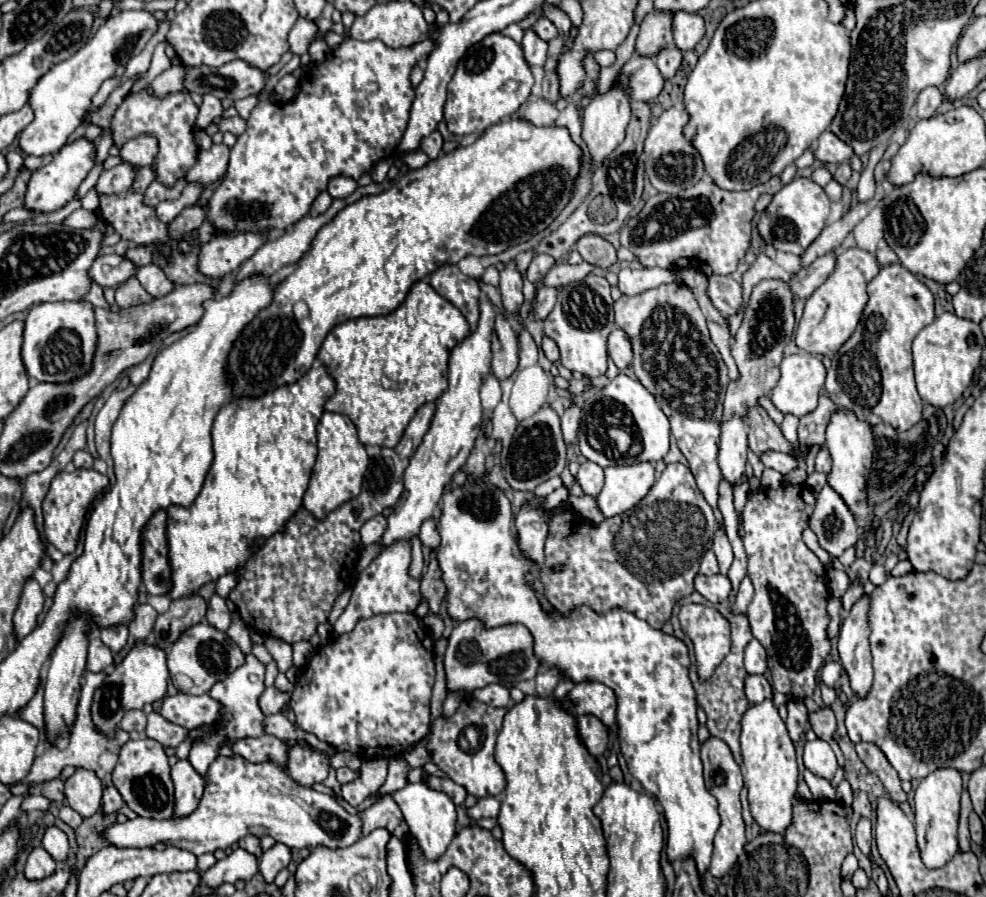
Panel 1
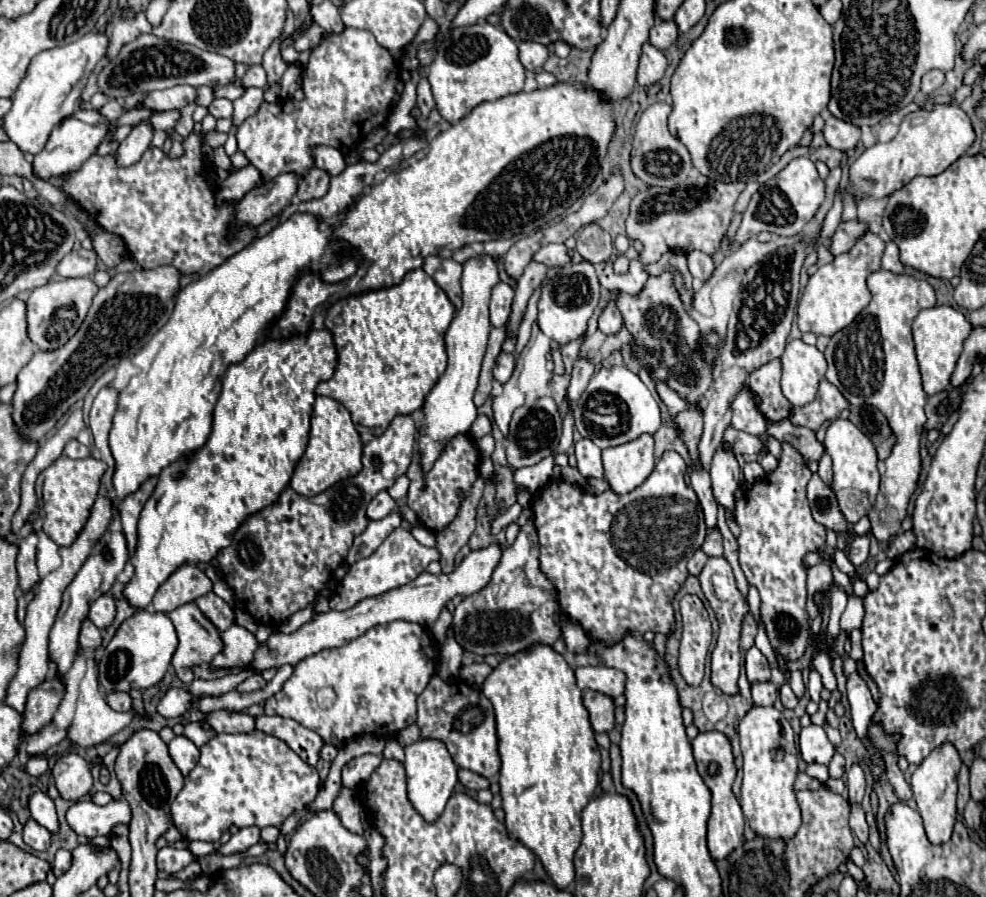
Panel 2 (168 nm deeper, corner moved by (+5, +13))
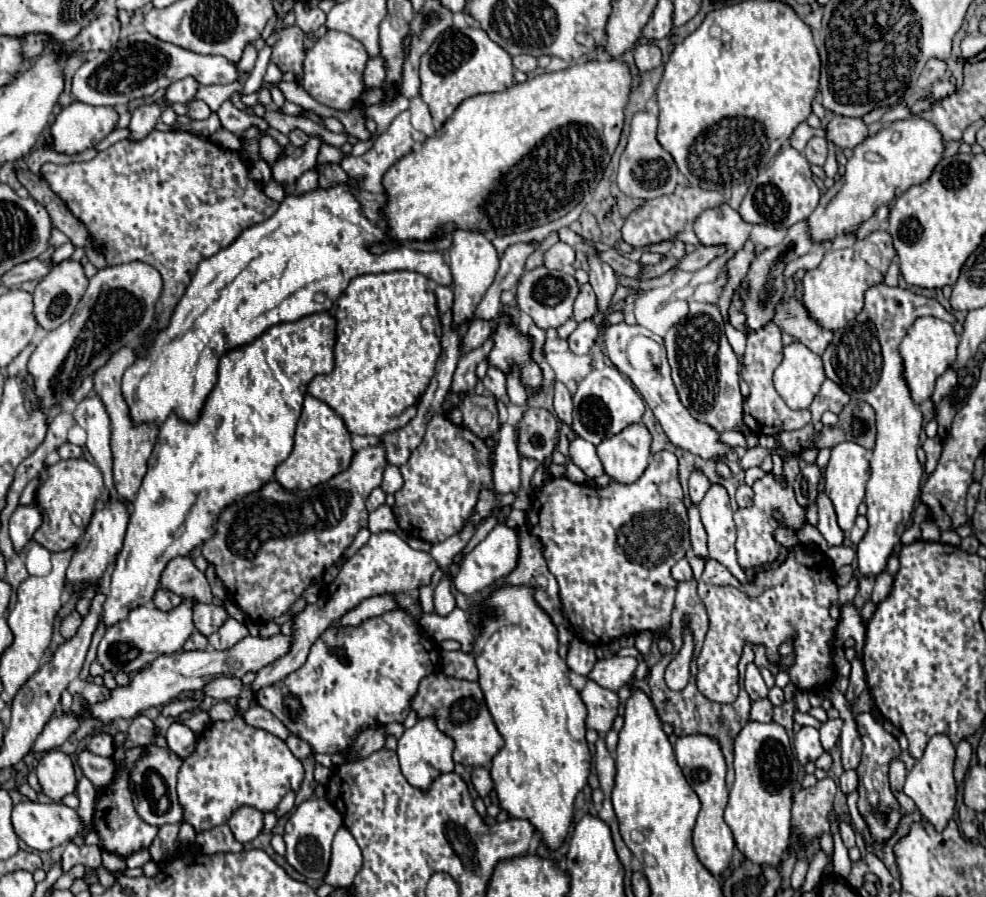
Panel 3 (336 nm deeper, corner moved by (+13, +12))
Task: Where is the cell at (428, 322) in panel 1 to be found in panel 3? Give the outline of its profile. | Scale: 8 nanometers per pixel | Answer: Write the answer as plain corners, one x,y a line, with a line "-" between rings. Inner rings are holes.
409,270
357,276
335,300
329,316
337,320
335,368
331,374
315,376
307,392
329,404
343,418
351,434
383,436
403,428
415,416
417,402
427,390
427,384
435,374
435,360
439,358
441,322
431,280
419,272

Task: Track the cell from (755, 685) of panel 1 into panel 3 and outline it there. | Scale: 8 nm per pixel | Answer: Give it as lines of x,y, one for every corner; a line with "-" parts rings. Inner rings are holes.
759,698
751,702
751,720
767,722
773,716
773,704
767,698

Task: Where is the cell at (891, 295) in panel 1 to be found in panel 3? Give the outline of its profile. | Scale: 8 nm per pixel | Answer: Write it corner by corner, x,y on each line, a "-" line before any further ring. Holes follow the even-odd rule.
871,286
865,292
865,308
861,314
851,322
849,328
843,330
841,336
833,336
831,344
821,356
825,364
825,376
851,398
873,406
877,414
877,446
871,458
871,478
867,482
865,496
869,528
857,546
857,564
861,574
877,576
885,568
889,554
893,552
895,544
899,544
899,538
911,520
911,512
919,496
923,468
915,452
919,446
923,416
911,398
899,354
899,344
907,334
907,328
919,316
935,316
955,322
953,316
933,298
919,296
899,286

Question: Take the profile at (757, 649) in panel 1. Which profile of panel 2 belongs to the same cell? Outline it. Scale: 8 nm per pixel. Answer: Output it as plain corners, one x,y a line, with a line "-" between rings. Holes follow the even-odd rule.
751,647
751,649
747,651
745,667
747,667
747,677
749,677
751,683
769,681
769,677
771,677
769,663
767,663
767,659
763,657
763,653
761,653
757,647

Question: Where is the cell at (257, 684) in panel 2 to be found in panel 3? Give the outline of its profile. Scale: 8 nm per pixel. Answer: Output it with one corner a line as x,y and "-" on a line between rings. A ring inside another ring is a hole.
219,678
213,680
211,684
207,684
207,688
203,688
205,694
213,696
215,700
229,700
241,694
243,682
239,678

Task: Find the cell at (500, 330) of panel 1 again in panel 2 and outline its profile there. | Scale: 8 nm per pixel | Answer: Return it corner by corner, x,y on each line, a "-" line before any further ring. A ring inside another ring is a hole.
501,353
501,355
497,357
495,367
493,367
493,377
495,377
499,383
507,383
509,377
511,377
511,373
513,373
513,367
515,367
513,355

